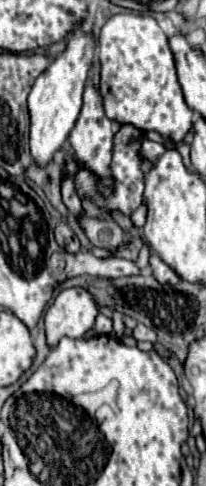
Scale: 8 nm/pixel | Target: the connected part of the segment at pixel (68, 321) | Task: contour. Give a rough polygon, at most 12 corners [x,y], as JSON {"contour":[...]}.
{"contour":[[80,287],[60,291],[44,315],[48,347],[80,339],[98,307]]}

